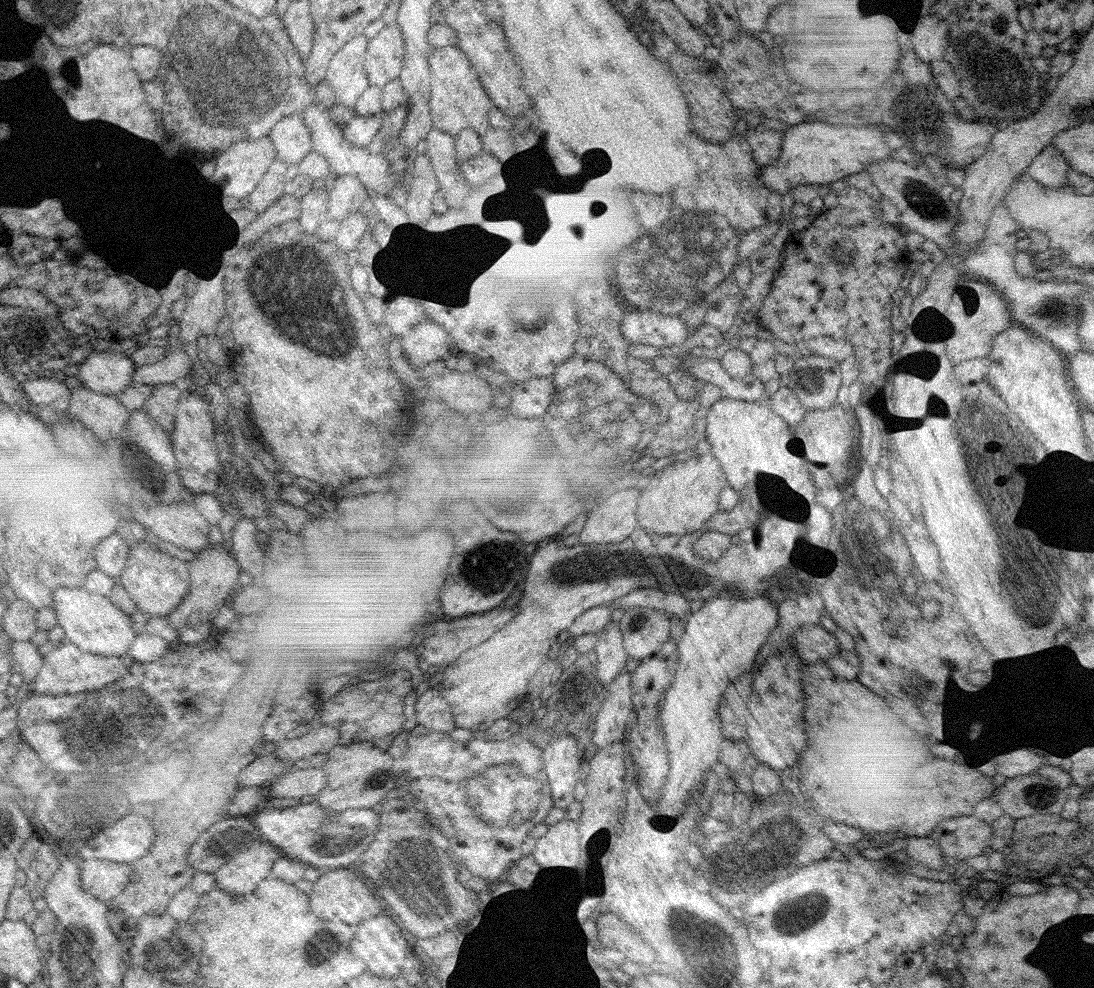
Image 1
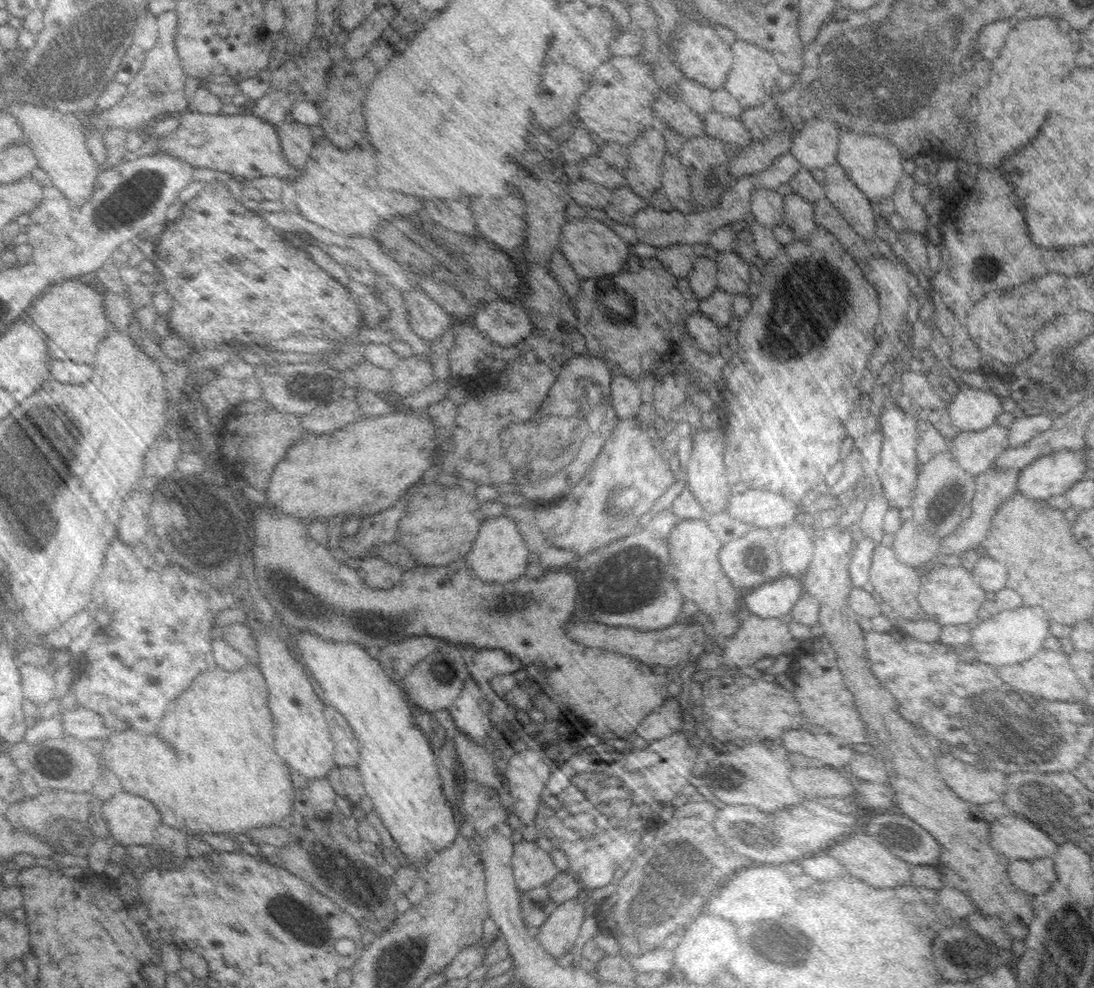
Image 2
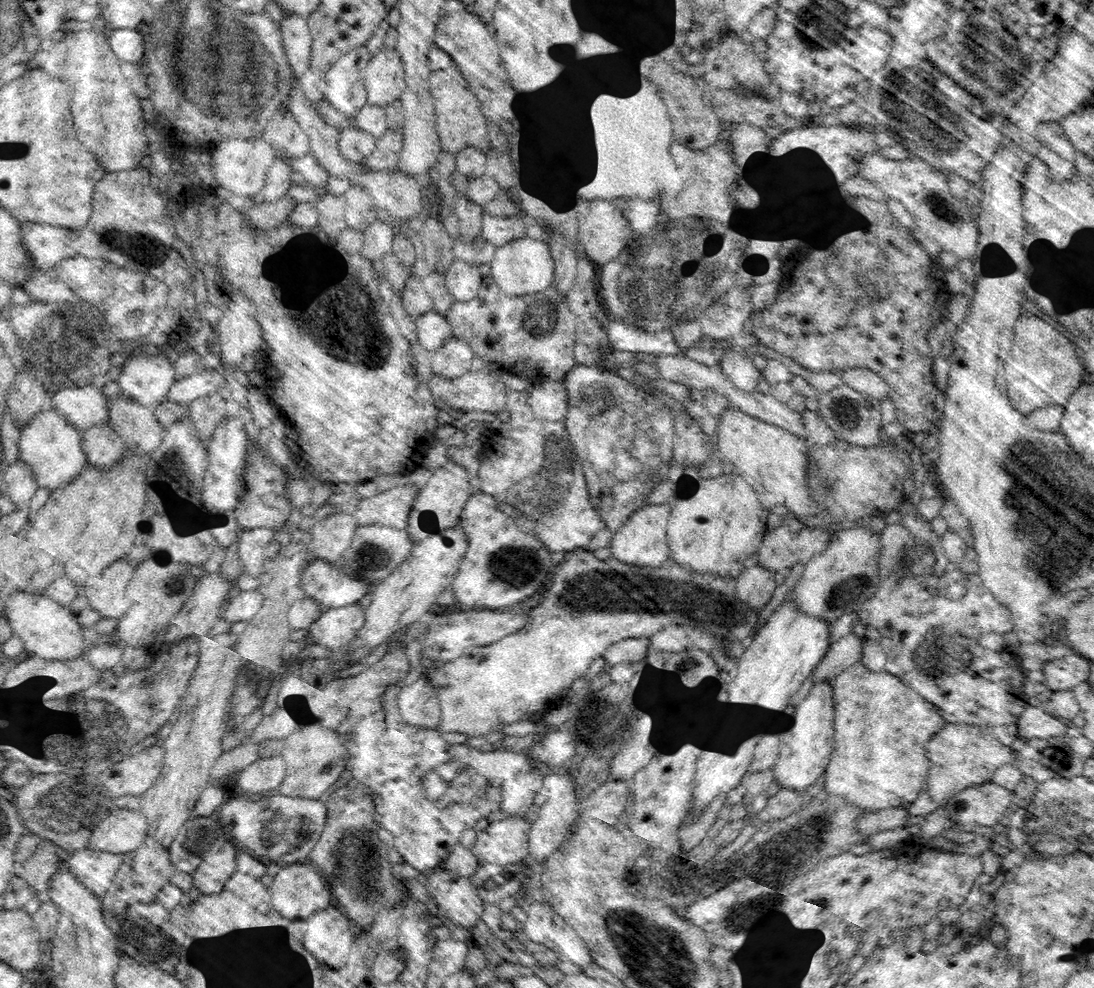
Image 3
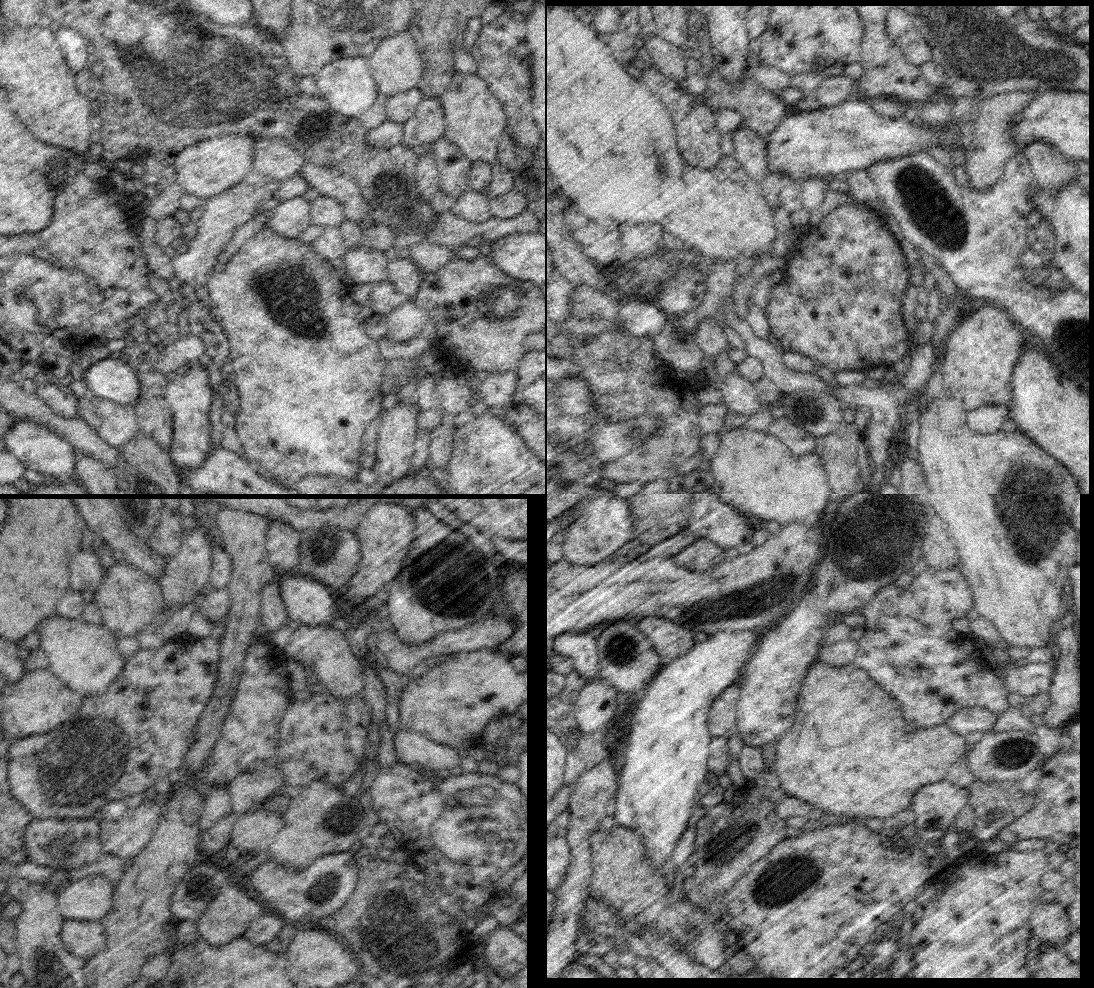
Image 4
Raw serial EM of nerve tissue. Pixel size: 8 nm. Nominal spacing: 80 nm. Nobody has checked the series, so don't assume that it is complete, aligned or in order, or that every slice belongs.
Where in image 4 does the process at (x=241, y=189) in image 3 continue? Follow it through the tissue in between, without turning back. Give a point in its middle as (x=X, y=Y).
(x=207, y=168)

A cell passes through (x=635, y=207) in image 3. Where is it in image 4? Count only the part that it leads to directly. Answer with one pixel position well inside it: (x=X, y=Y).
(x=639, y=240)

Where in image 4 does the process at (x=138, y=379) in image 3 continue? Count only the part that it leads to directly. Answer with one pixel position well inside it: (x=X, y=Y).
(x=112, y=379)

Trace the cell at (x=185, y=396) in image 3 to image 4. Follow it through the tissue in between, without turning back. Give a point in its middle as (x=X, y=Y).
(x=187, y=349)

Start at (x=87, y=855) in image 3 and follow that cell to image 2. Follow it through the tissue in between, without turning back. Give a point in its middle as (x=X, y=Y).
(x=1034, y=877)

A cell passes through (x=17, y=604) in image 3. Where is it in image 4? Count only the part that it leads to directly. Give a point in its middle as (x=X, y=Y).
(x=88, y=658)

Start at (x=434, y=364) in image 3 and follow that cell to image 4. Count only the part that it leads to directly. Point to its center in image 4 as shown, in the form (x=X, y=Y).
(x=405, y=322)

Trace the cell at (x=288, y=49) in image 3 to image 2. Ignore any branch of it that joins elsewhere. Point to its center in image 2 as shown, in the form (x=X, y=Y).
(x=818, y=1)

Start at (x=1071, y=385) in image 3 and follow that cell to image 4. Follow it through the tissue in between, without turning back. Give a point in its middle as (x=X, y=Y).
(x=977, y=360)

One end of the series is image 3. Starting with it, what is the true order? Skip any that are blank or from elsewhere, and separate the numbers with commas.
3, 1, 2, 4

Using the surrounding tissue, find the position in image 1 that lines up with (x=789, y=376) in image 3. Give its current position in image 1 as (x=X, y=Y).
(x=773, y=354)

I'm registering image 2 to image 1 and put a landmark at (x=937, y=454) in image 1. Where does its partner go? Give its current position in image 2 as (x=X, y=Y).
(x=109, y=432)

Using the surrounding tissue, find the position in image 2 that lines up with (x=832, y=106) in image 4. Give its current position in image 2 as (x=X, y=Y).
(x=210, y=114)

